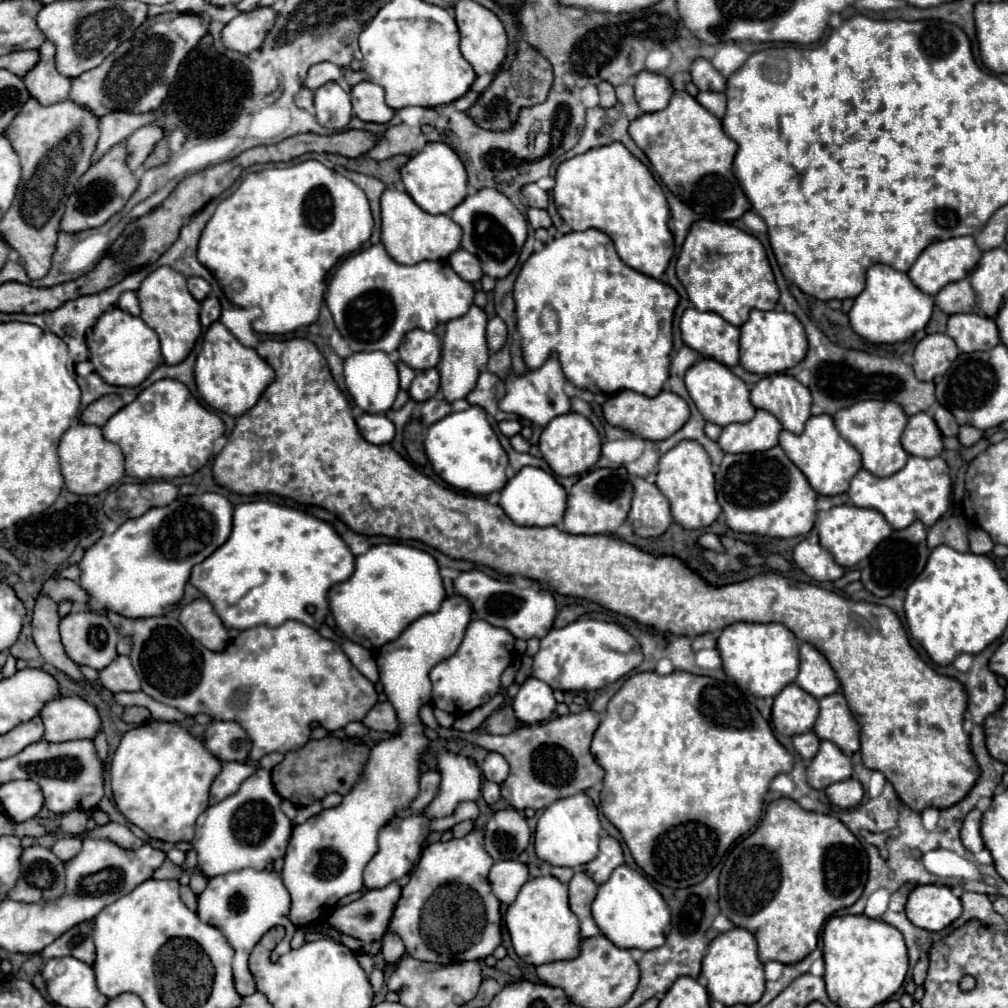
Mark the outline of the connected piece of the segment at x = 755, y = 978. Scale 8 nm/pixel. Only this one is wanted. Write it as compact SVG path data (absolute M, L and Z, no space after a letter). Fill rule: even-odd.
M733 927L727 933L719 933L709 943L707 955L703 957L701 975L707 979L707 991L711 999L723 1005L757 1003L765 991L765 975L763 975L763 963L757 957L757 941L753 933L741 927Z

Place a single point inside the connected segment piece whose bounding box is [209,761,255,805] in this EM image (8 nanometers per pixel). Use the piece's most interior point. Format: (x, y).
(229, 779)

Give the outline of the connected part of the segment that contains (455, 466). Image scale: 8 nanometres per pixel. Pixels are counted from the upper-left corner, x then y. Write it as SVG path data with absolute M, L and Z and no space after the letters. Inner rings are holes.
M477 405L469 407L467 411L449 413L447 417L433 423L425 435L425 453L435 473L459 491L489 495L493 491L501 491L507 483L507 453L491 429L487 413L477 409Z

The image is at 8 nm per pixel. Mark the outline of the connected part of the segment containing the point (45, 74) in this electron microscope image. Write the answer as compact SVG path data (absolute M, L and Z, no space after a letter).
M45 41L38 49L40 60L31 71L23 75L25 87L33 99L37 99L41 105L53 105L57 101L65 101L69 93L71 79L61 77L57 73L54 57L55 46Z

